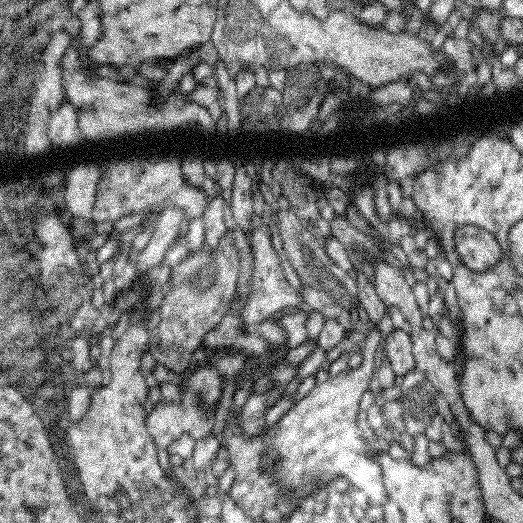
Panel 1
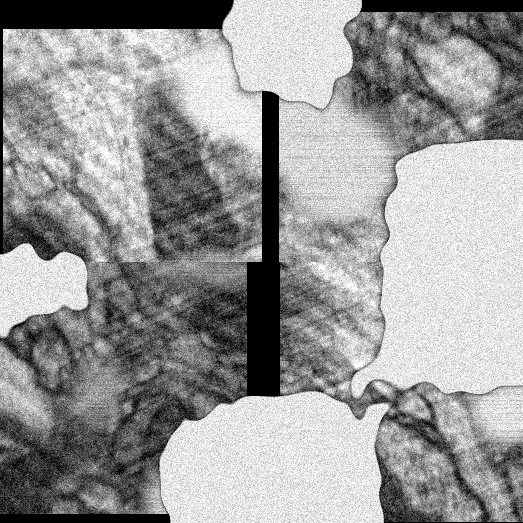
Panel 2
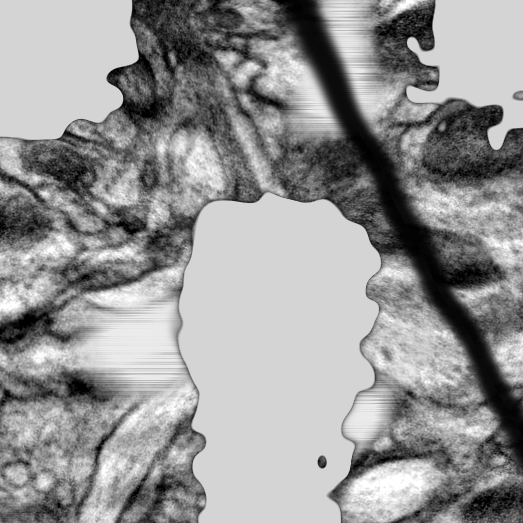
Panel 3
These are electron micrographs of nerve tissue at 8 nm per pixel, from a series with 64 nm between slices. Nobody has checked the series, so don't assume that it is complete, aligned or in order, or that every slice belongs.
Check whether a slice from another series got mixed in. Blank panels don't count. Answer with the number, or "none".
1

